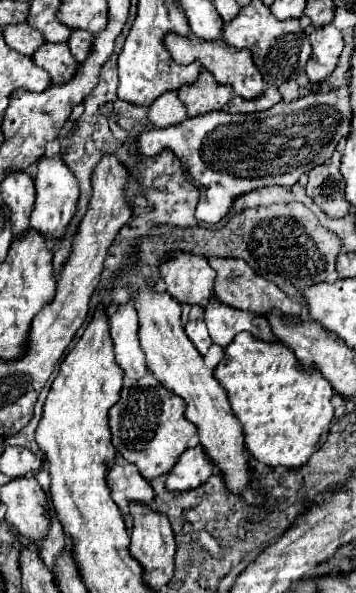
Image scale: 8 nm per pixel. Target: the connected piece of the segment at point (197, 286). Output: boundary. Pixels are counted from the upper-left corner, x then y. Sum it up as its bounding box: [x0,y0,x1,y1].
[160,253,216,305]

